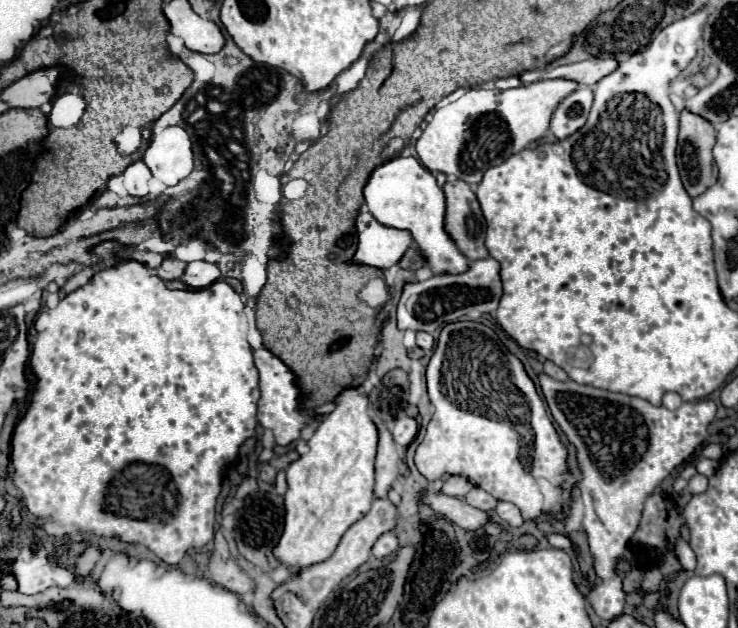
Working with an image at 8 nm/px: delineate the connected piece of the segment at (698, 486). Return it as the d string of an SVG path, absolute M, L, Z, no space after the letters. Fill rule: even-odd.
M697 473L695 477L691 477L691 479L689 479L689 483L687 483L687 489L689 489L689 493L693 493L693 495L707 491L707 477Z

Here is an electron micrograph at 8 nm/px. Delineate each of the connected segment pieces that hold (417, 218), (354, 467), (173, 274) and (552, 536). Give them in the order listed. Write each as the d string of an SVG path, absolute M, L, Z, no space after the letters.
M399 155L375 167L371 171L363 197L369 213L387 227L409 229L413 233L415 245L427 257L427 267L433 273L463 273L467 271L467 257L455 247L451 237L445 231L445 195L437 187L435 177L427 171L415 157Z
M361 385L343 389L335 399L335 409L319 423L315 435L307 441L309 451L287 467L289 489L285 493L285 509L287 509L285 531L273 553L281 563L289 565L293 573L313 563L329 559L331 553L337 549L343 533L371 509L373 481L375 481L373 463L375 463L379 431L375 427L375 421L369 417L367 409L369 409L369 397L365 395Z
M167 257L167 259L155 269L155 273L157 273L161 279L171 281L171 279L179 279L179 277L185 273L185 267L187 267L185 261L179 261L179 259L175 259L175 257Z
M547 533L545 535L547 541L557 547L557 549L573 549L573 541L567 535L559 535L559 533Z

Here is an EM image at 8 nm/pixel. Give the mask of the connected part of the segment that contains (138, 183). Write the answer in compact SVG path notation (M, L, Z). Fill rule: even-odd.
M143 159L131 163L125 169L125 189L129 195L135 197L143 197L149 193L149 179L151 179L151 171L149 167L143 163Z

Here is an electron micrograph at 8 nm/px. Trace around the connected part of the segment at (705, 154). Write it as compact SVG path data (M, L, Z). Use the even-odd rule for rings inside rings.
M689 111L681 113L677 165L689 197L699 197L717 179L713 173L715 129L709 121Z

